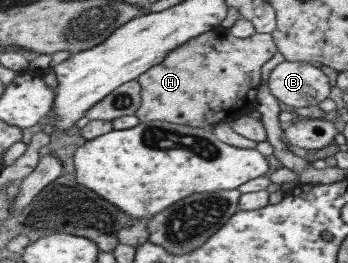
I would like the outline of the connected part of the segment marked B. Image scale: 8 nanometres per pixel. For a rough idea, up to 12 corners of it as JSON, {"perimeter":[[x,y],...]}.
{"perimeter":[[277,64],[269,92],[290,110],[319,104],[331,90],[321,69]]}

